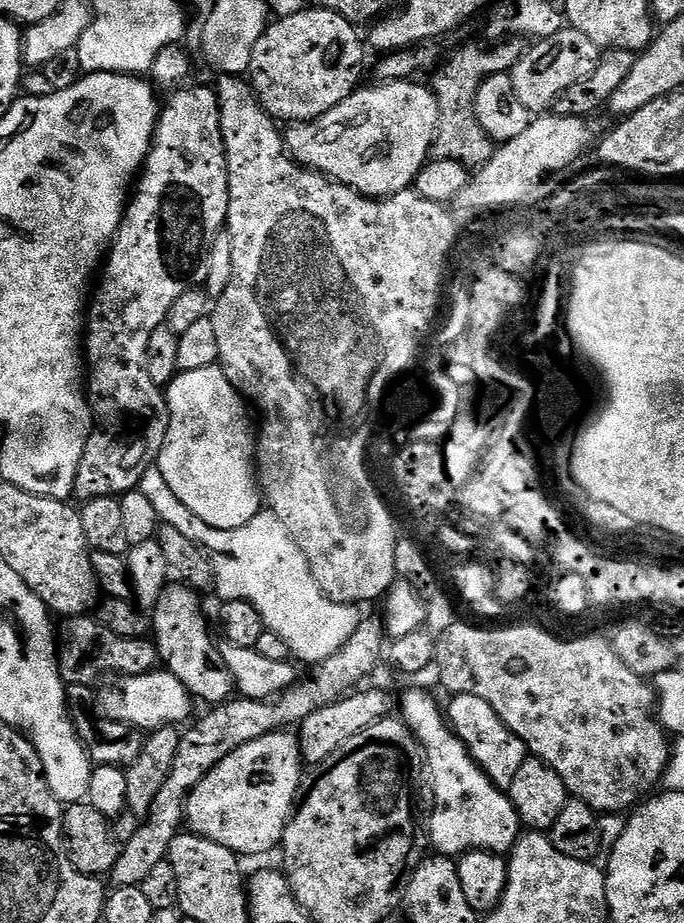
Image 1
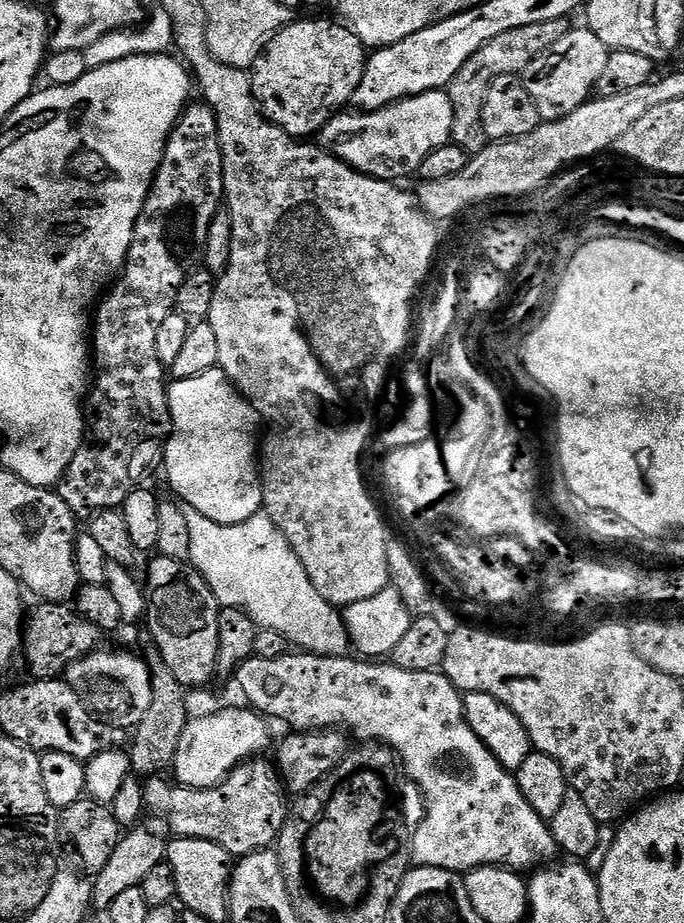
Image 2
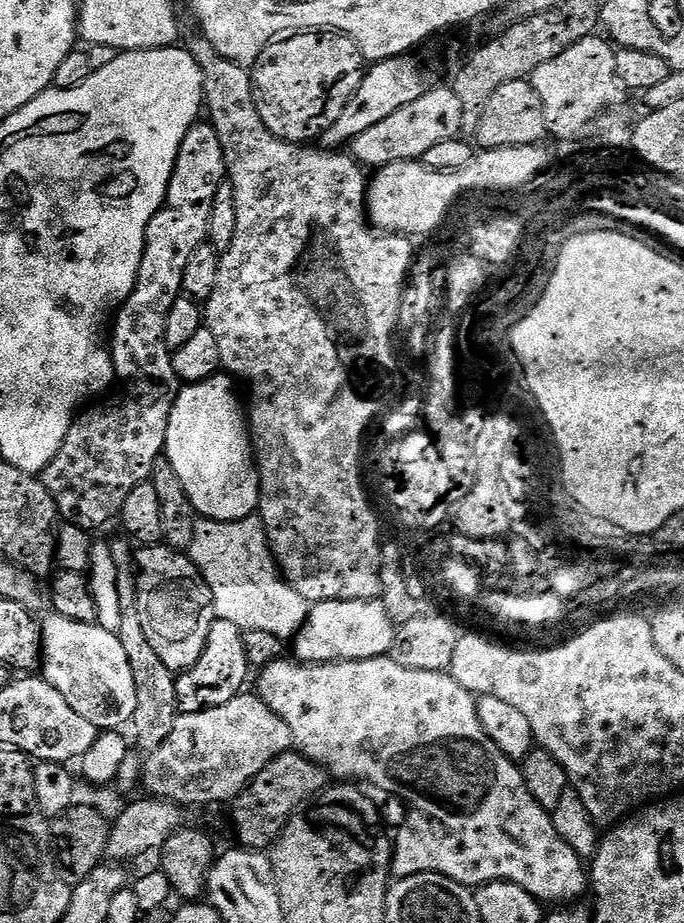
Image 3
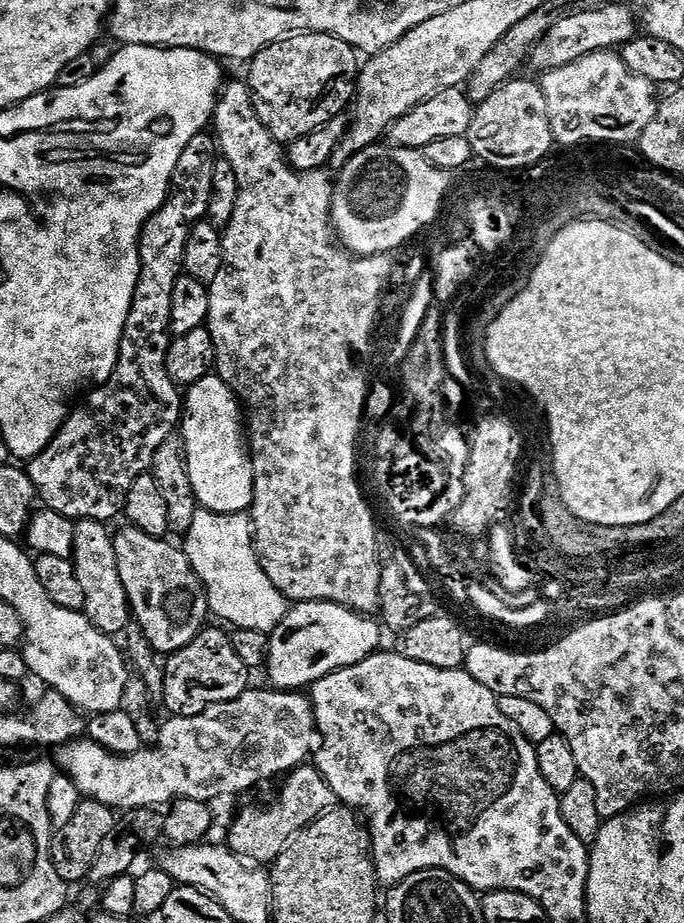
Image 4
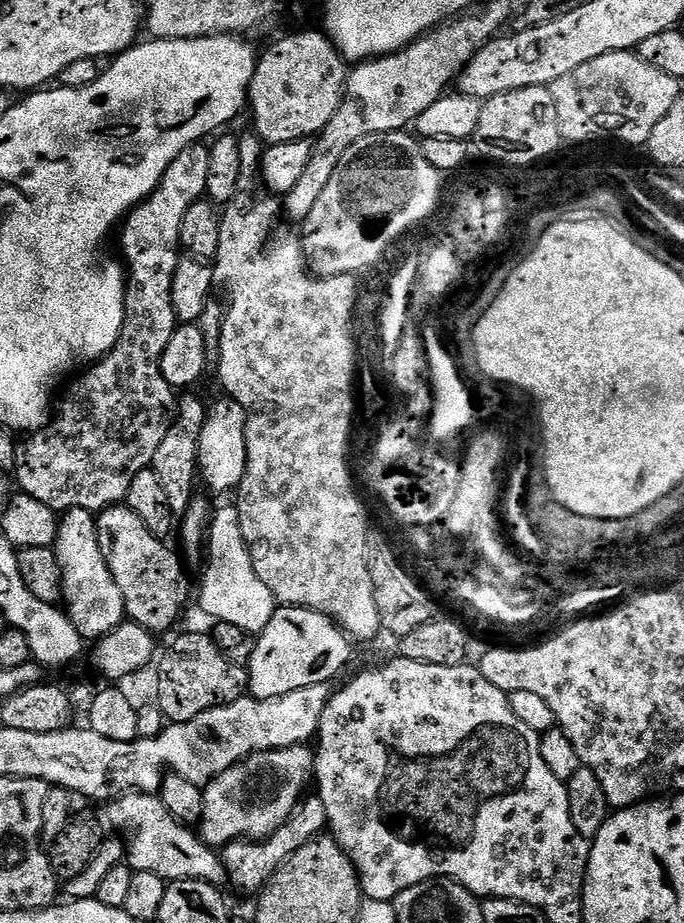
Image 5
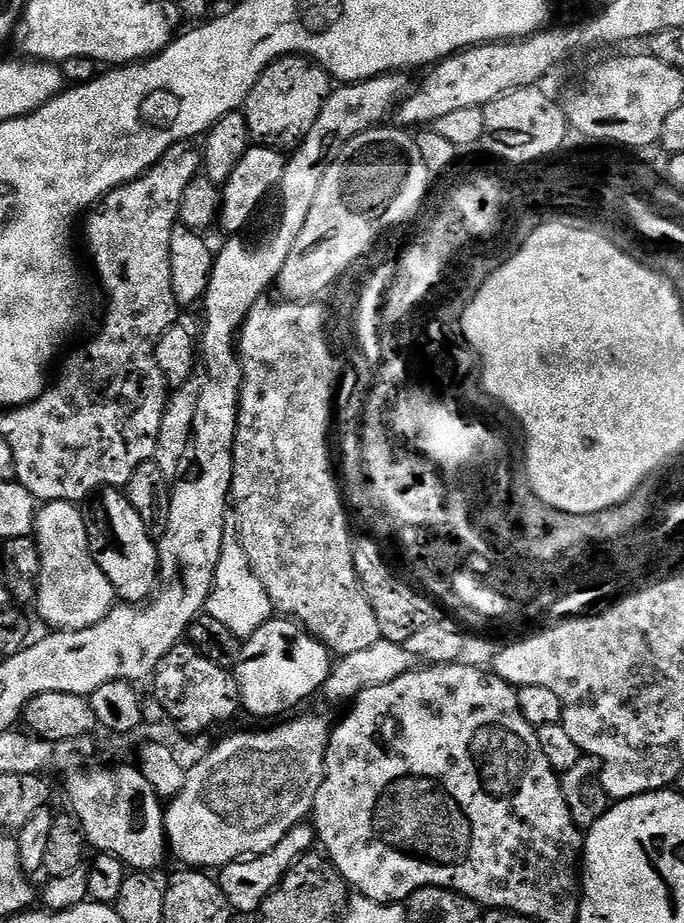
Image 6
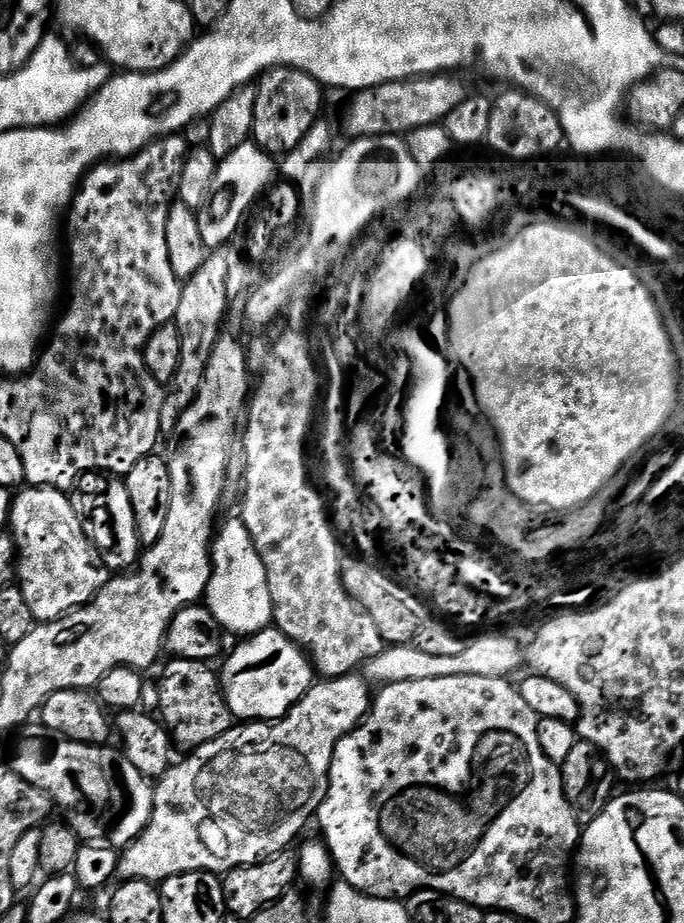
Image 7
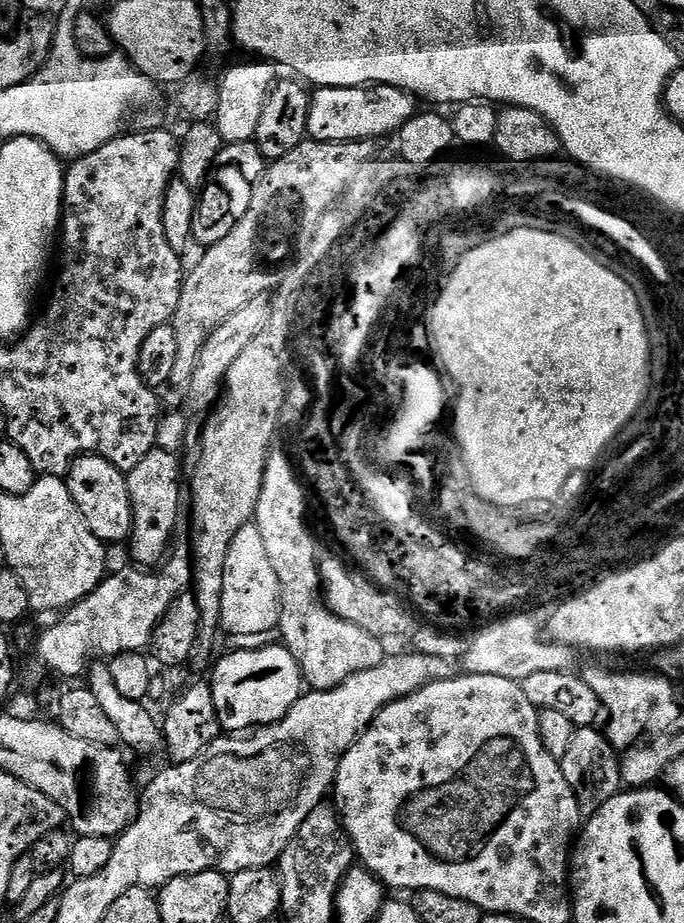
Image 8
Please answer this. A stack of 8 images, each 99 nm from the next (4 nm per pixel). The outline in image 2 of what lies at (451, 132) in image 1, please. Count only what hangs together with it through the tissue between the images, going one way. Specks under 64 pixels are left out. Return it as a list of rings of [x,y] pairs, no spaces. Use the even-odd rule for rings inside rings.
[[[567,19],[551,20],[534,22],[534,26],[518,26],[518,30],[506,30],[506,34],[498,34],[494,42],[486,42],[486,46],[482,46],[482,50],[478,50],[478,54],[474,54],[474,58],[470,58],[470,62],[466,62],[466,66],[462,66],[458,74],[454,74],[446,89],[450,102],[454,105],[451,143],[458,145],[469,154],[475,154],[488,147],[490,141],[484,134],[484,127],[480,124],[484,95],[488,93],[488,87],[503,76],[523,74],[526,66],[534,62],[534,58],[546,54],[546,50],[550,50],[554,42],[566,38],[566,34],[570,31],[568,23]]]

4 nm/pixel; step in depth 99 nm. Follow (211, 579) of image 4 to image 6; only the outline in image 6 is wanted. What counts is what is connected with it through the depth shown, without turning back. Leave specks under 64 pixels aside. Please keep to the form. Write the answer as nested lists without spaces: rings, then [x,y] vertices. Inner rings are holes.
[[[235,519],[224,521],[224,545],[222,558],[218,562],[218,570],[214,578],[212,593],[208,596],[206,612],[209,616],[216,616],[229,630],[241,638],[255,634],[265,622],[273,619],[274,609],[262,582],[258,582],[258,574],[250,566],[246,554],[240,545],[240,531],[236,529]]]

